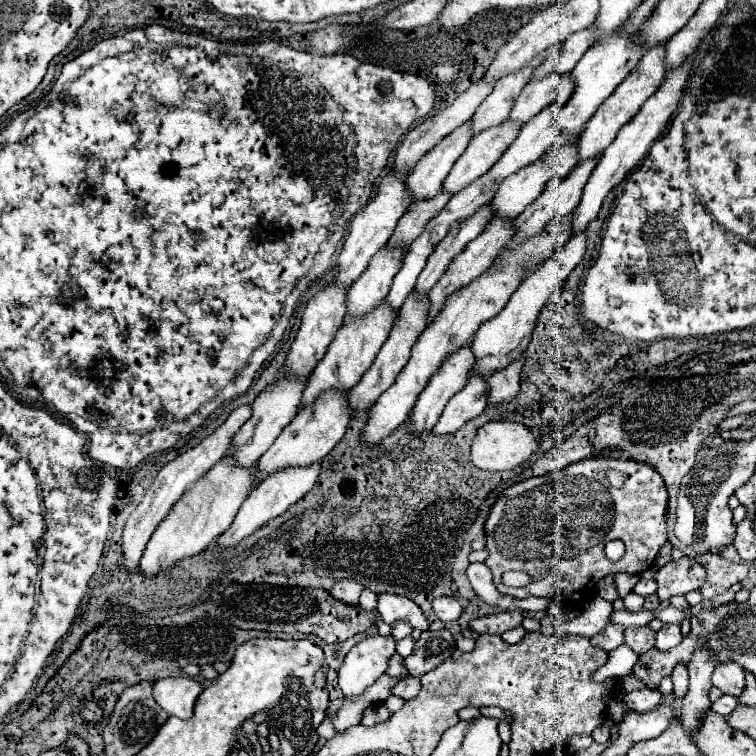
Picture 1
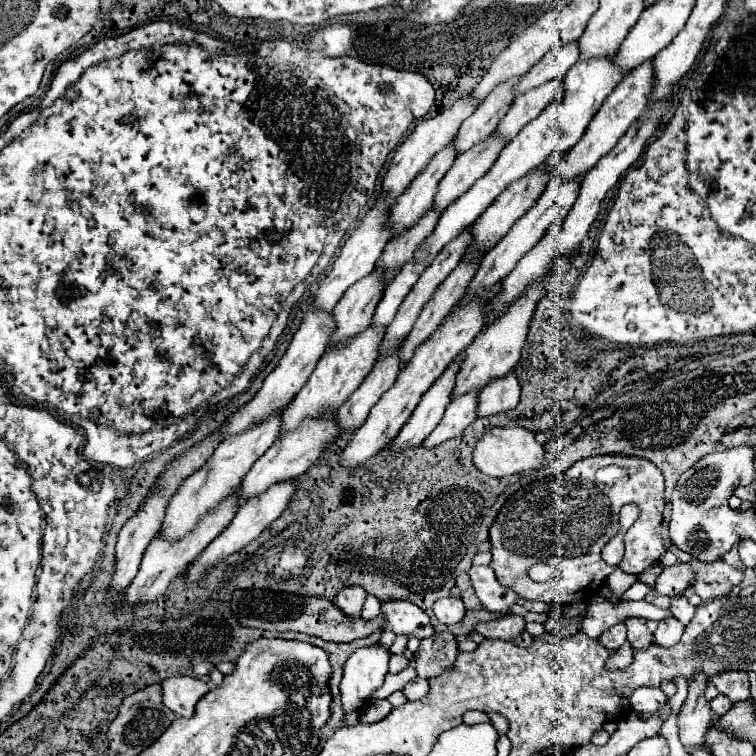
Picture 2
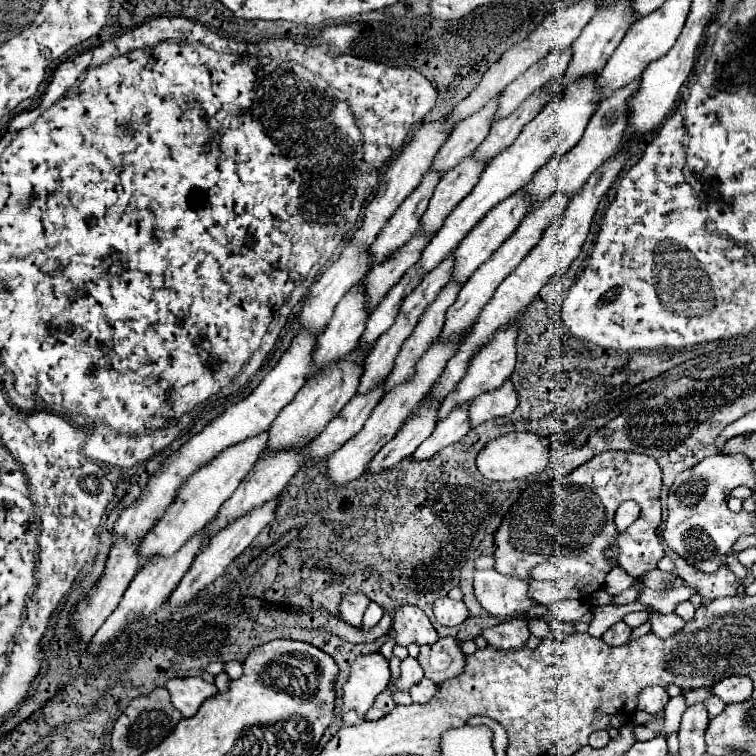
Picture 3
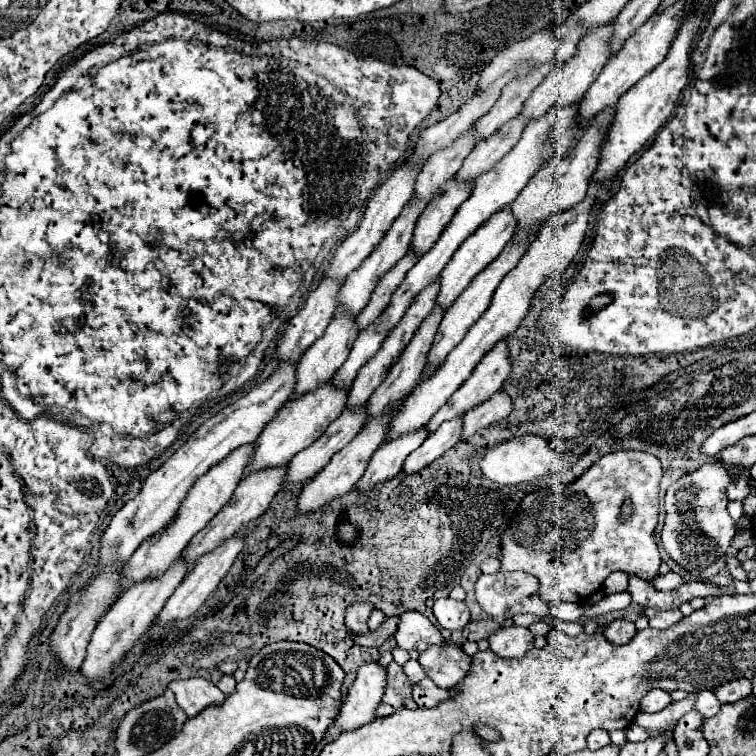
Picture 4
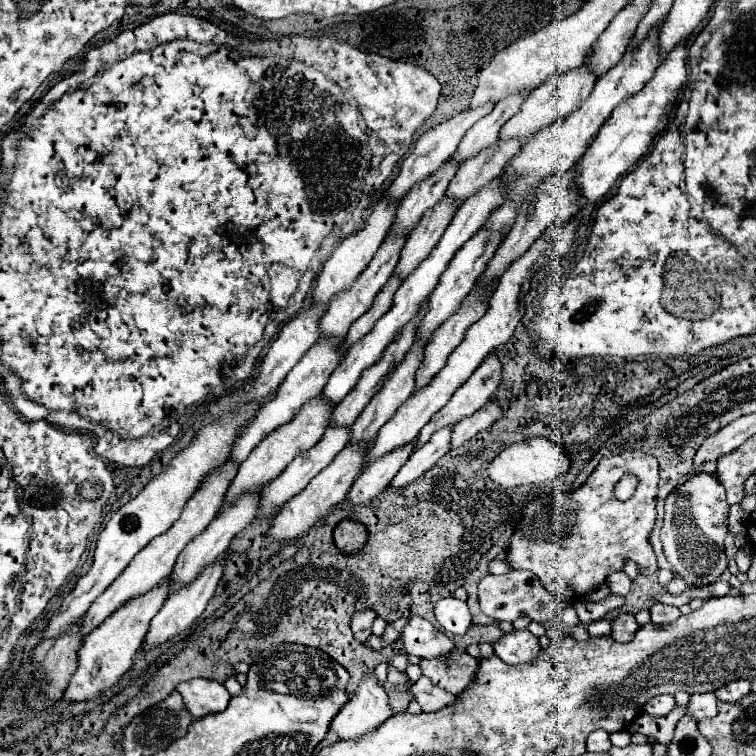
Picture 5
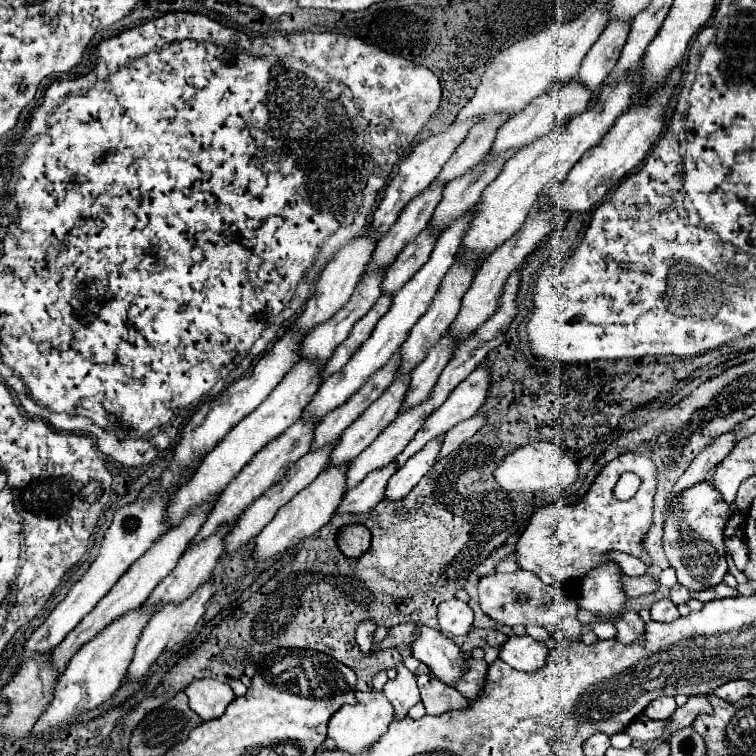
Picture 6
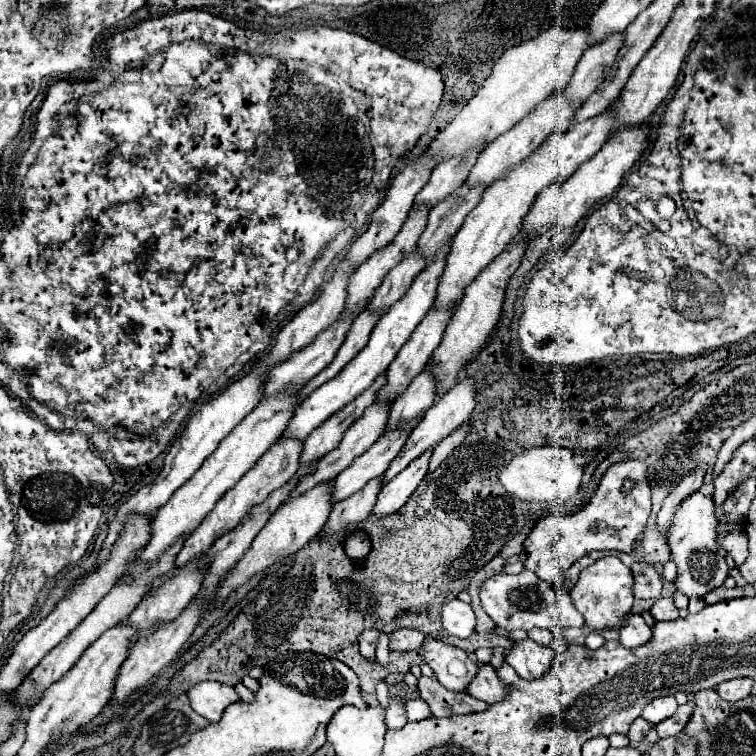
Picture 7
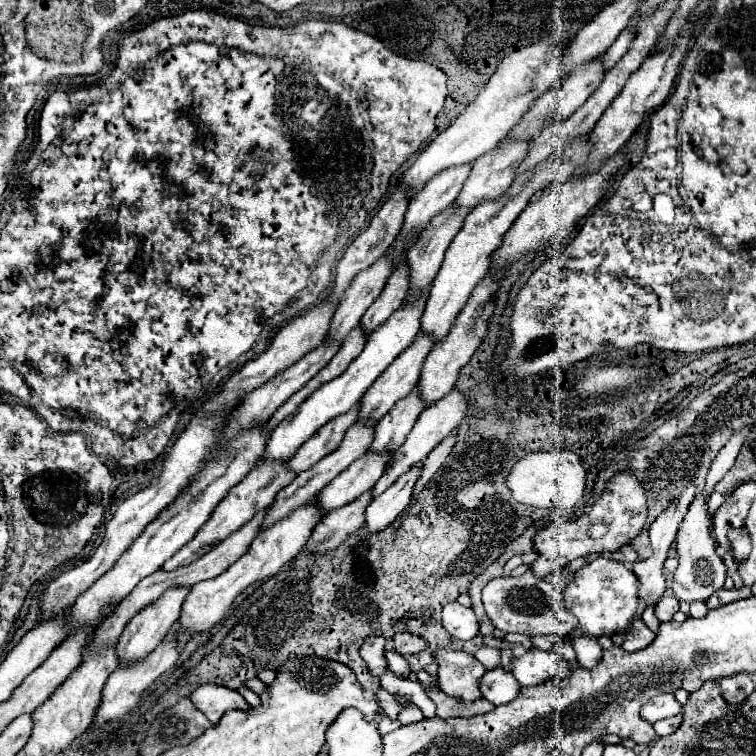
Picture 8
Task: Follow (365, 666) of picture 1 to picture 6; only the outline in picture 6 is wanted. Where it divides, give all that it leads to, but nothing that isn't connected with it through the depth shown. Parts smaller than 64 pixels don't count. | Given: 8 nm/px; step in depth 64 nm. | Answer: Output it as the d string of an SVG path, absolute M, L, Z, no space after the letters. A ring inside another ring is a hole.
M374 690L374 698L370 702L360 702L356 706L342 706L328 724L328 738L332 738L336 742L338 750L344 750L348 754L364 754L368 752L380 738L382 734L388 730L390 722L392 722L392 704L386 700L384 694L378 694Z

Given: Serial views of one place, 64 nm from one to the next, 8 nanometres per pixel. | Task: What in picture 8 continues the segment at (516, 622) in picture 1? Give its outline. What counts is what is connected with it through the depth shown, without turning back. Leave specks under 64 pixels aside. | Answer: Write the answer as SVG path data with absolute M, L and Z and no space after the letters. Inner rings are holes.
M528 650L522 658L516 658L514 660L514 668L512 668L512 674L516 676L516 680L522 684L522 686L538 686L538 684L544 684L546 680L550 678L556 678L556 676L570 676L570 666L566 666L566 662L554 652L554 650Z

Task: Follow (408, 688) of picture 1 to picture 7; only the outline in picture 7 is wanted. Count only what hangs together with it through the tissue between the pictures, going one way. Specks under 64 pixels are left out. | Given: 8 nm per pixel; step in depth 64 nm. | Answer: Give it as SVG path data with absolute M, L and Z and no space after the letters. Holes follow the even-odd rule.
M422 676L418 680L418 688L422 698L428 702L432 716L462 716L488 710L488 702L476 700L470 694L448 692L438 680Z

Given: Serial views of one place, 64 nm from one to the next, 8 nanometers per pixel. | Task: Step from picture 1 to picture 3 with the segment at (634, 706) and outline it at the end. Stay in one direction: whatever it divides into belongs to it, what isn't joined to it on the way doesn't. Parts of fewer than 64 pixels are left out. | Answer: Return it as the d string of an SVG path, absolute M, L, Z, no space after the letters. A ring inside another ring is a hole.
M660 686L644 688L644 692L640 692L640 696L638 696L638 710L654 714L654 712L664 710L668 700L670 700L670 696L664 688L660 688Z

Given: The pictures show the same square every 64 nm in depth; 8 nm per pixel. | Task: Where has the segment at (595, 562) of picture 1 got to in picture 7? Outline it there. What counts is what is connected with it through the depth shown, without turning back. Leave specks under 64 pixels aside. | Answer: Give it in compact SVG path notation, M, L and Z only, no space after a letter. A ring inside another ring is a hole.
M622 460L608 468L602 476L598 490L594 492L590 504L586 504L580 512L572 516L564 514L548 514L540 518L540 522L530 532L524 548L528 558L524 568L532 570L540 580L554 582L560 574L564 574L578 558L594 552L594 550L618 550L632 552L638 538L644 532L650 514L650 486L646 468L638 460ZM626 480L634 482L630 492L624 492L622 486Z

